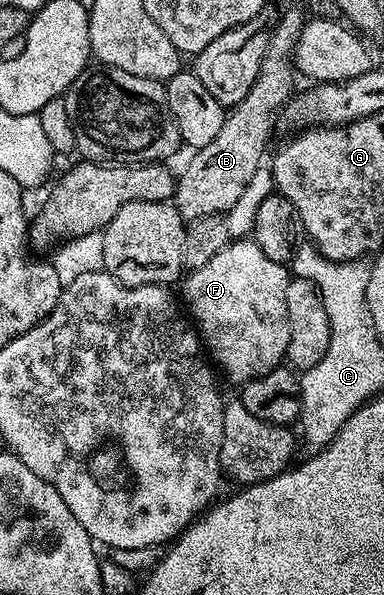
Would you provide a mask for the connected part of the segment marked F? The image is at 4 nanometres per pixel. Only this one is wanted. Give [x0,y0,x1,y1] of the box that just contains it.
[183,240,290,384]

